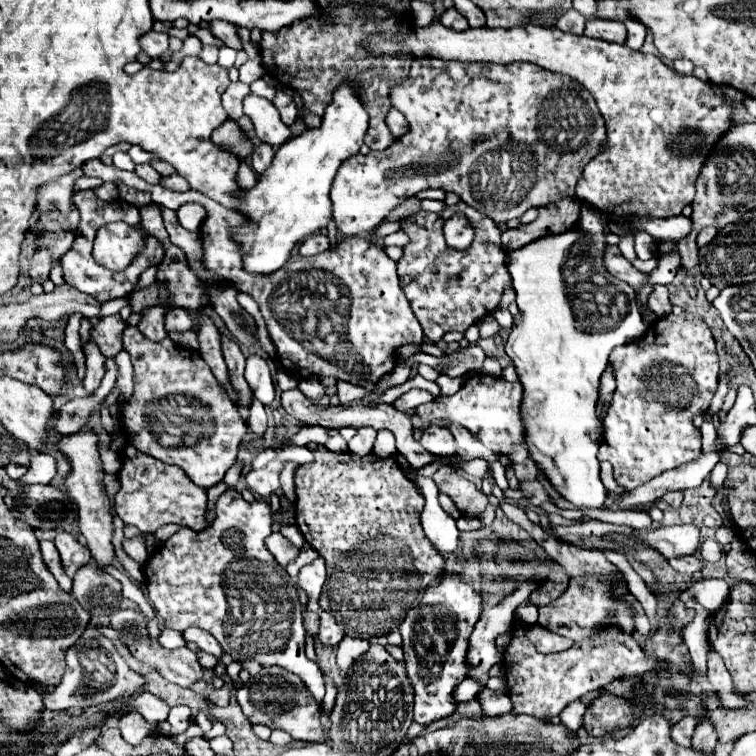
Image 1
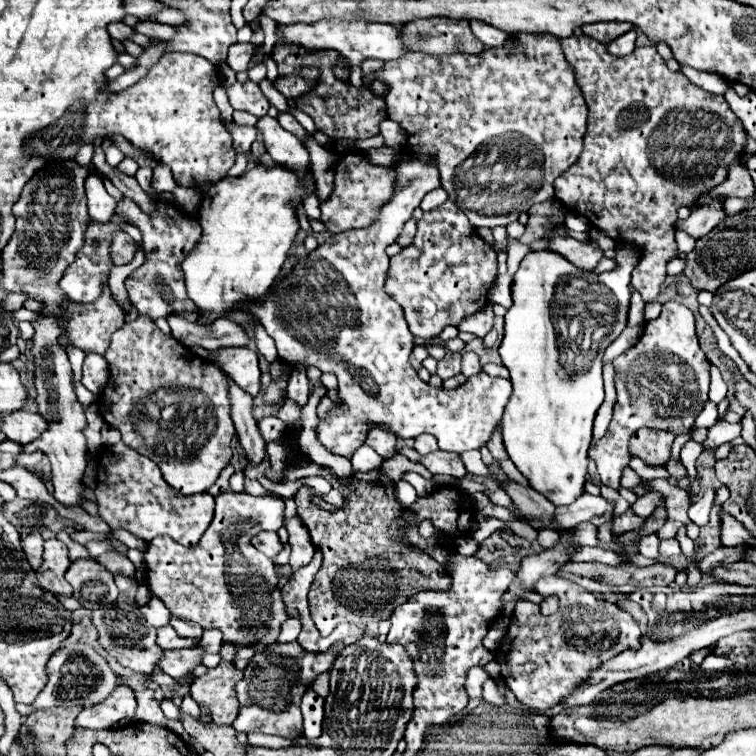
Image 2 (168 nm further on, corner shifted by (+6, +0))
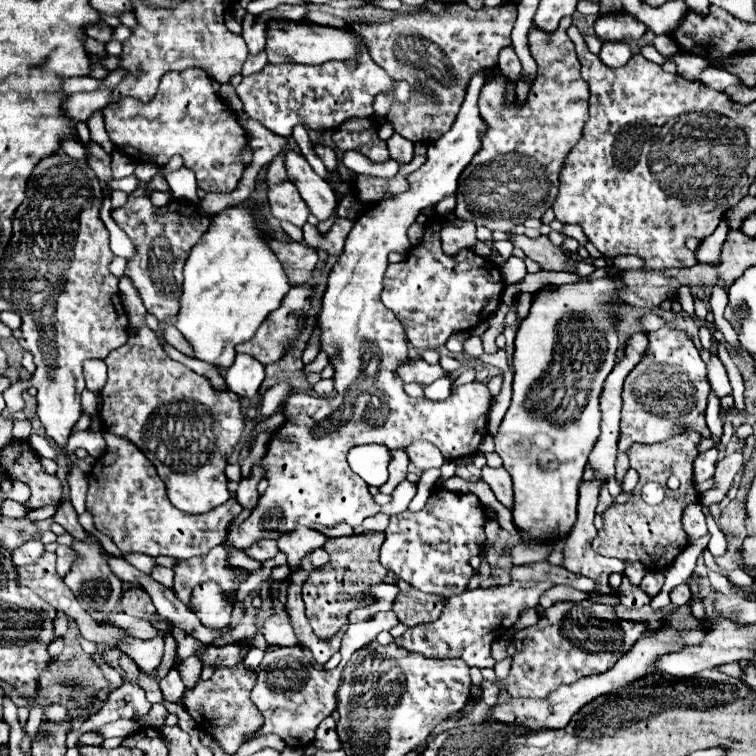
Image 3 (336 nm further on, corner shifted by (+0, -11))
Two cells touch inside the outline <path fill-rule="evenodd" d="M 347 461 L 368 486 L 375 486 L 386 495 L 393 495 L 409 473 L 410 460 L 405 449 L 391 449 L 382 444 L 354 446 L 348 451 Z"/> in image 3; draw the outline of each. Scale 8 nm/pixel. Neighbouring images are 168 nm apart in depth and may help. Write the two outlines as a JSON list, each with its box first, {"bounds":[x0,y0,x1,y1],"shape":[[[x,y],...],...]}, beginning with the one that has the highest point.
[{"bounds":[347,443,393,488],"shape":[[[376,443],[354,446],[347,455],[350,469],[368,486],[376,488],[380,488],[388,481],[389,464],[392,459],[393,449]]]},{"bounds":[379,449,410,495],"shape":[[[393,449],[393,459],[389,464],[389,478],[379,488],[379,492],[386,495],[393,495],[393,491],[395,491],[398,484],[407,477],[409,464],[410,460],[407,459],[405,449]]]}]

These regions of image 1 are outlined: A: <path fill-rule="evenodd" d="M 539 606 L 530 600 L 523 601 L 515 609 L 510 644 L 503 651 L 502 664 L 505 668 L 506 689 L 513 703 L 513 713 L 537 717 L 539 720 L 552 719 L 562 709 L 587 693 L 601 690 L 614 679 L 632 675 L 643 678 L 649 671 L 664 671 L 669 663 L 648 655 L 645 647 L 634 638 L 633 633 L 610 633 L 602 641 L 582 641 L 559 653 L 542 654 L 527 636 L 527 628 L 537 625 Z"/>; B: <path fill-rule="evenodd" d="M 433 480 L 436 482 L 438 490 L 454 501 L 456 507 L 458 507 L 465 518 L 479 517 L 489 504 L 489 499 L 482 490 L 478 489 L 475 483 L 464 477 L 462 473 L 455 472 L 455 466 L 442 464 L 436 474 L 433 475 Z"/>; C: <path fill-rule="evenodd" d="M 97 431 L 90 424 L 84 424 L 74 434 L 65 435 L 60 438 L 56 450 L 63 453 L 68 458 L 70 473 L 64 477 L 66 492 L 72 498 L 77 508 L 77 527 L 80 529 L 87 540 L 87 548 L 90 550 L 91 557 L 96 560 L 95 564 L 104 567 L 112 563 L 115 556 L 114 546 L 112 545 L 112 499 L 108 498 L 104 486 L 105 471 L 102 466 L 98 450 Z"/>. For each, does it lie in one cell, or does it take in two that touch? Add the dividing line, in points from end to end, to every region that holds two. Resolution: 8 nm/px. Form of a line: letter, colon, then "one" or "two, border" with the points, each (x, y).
A: one
B: one
C: one

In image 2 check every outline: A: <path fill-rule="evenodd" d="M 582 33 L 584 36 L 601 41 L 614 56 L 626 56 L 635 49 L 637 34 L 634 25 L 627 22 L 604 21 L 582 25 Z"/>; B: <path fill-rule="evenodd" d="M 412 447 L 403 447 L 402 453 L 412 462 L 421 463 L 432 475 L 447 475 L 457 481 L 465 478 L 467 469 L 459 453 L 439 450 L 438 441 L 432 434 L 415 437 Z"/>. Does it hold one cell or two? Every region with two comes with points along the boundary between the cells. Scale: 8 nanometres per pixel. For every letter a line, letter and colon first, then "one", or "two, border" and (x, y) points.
A: two, border (633, 28), (620, 34), (606, 45)
B: two, border (413, 449), (420, 454), (438, 451)

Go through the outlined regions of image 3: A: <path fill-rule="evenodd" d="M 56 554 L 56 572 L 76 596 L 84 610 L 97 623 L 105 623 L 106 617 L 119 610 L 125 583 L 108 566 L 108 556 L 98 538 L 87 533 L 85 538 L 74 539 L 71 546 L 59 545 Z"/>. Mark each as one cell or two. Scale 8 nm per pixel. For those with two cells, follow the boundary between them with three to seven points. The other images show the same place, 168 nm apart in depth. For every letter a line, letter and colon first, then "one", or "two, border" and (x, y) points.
A: two, border (69, 546), (74, 553), (74, 559), (63, 578)

